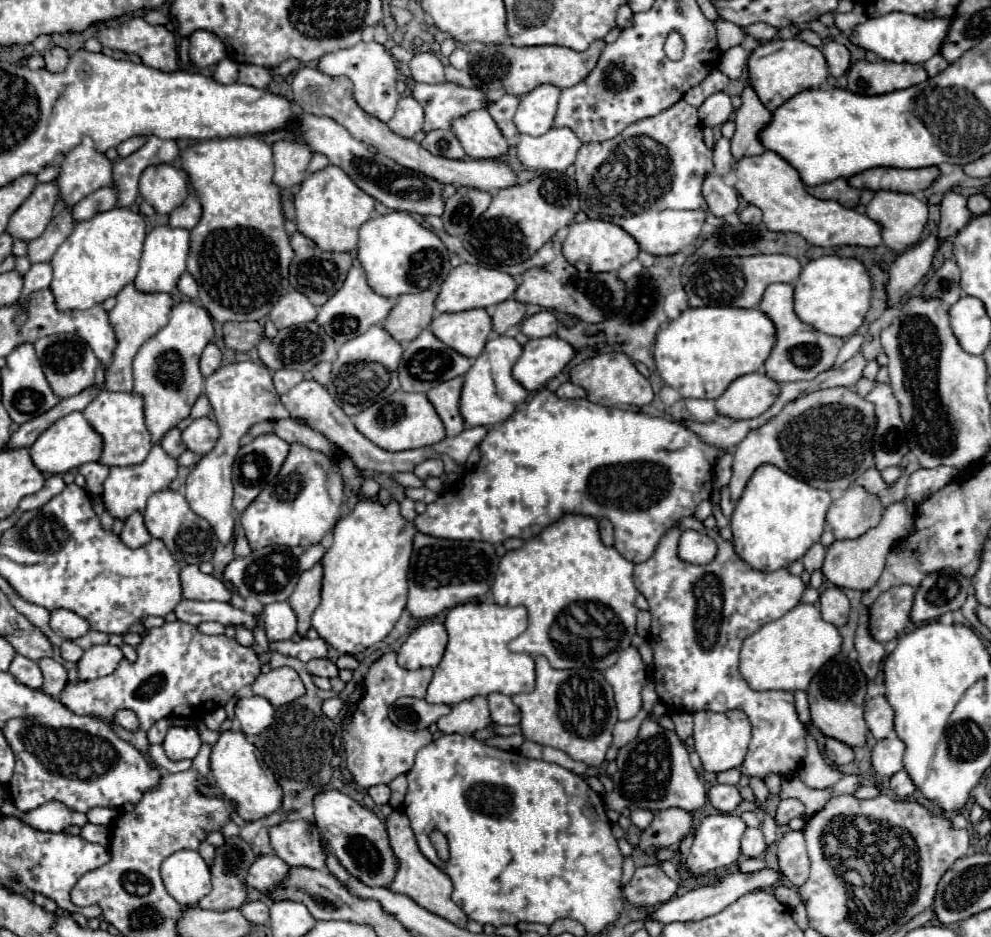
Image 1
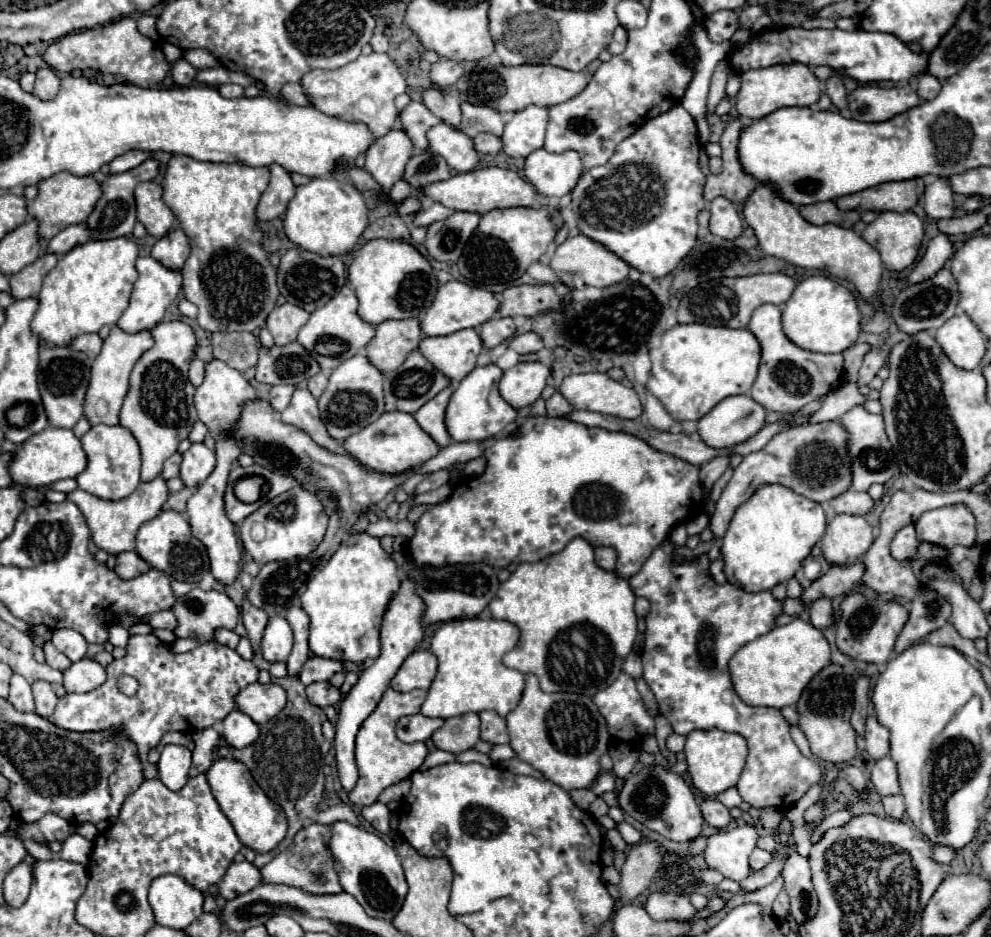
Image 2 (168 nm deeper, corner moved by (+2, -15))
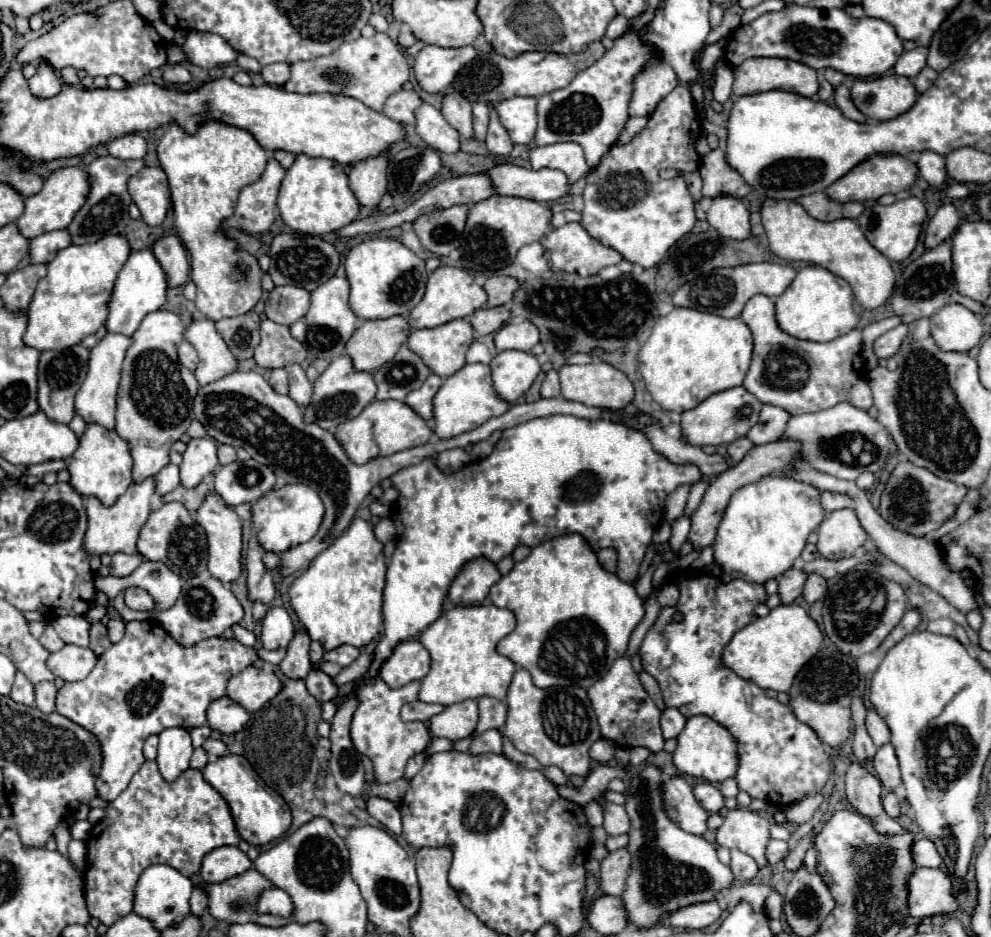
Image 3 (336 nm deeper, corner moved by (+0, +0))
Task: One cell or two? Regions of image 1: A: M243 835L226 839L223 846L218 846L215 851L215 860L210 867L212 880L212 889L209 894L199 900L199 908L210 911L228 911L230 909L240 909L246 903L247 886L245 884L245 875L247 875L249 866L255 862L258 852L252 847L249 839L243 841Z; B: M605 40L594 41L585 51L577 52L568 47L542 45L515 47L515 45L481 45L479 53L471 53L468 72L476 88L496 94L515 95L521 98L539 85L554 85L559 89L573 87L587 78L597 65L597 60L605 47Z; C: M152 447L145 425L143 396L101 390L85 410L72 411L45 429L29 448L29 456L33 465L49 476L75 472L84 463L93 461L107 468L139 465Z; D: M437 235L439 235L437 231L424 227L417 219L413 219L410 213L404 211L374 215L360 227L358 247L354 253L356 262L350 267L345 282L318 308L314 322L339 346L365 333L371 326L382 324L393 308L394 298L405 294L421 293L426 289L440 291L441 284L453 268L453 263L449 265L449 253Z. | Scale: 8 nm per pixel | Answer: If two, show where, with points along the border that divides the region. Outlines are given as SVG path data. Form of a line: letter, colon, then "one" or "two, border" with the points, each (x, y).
A: one
B: one
C: two, border (82, 412), (88, 424), (102, 438), (102, 449), (98, 460)
D: two, border (356, 262), (363, 269), (367, 283), (376, 292), (393, 299)

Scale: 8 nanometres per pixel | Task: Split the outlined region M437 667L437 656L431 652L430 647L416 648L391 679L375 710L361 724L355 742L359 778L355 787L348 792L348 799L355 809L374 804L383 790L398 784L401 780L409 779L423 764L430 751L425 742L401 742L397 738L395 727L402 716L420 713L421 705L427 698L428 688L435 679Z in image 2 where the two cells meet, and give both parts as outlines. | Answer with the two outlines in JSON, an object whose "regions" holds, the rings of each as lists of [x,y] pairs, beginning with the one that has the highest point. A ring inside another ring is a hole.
{"regions":[[[[430,647],[416,648],[395,673],[390,686],[399,692],[415,689],[428,690],[435,679],[437,667],[437,656],[431,652]]],[[[390,685],[370,716],[364,720],[358,730],[355,742],[355,759],[359,773],[355,787],[348,792],[348,799],[355,809],[374,804],[381,792],[409,779],[416,770],[419,770],[429,749],[424,741],[406,744],[397,738],[395,727],[402,716],[418,714],[421,705],[427,698],[428,690],[415,689],[409,692],[399,692]]]]}

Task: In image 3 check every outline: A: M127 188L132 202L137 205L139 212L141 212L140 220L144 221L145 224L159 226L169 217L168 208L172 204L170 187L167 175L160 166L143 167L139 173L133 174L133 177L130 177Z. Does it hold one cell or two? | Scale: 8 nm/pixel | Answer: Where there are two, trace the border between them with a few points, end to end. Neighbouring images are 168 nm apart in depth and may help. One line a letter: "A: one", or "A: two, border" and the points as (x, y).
A: one

